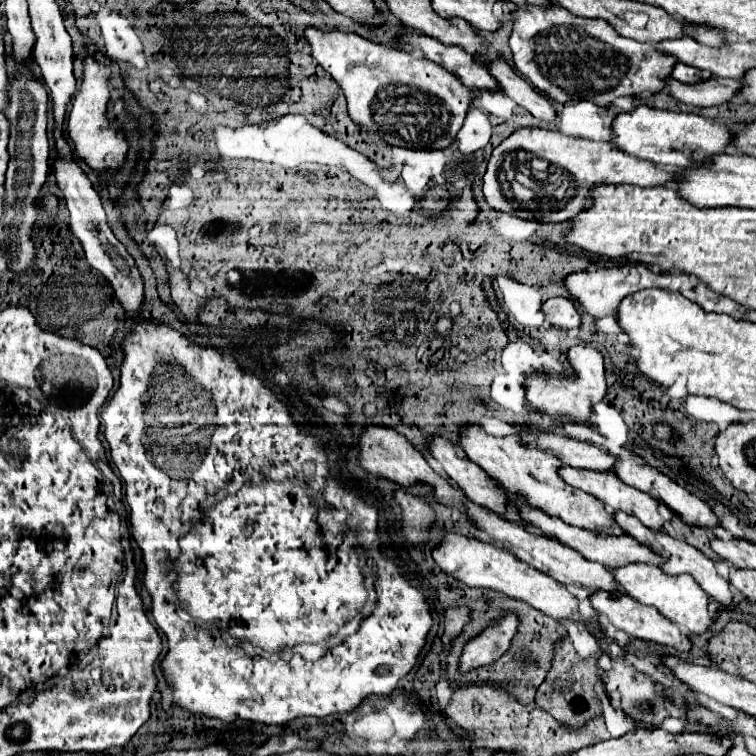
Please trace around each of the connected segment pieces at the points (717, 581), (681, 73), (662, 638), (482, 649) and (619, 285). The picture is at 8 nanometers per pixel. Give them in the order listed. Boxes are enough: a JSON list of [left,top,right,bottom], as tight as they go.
[[614,513,736,607],[672,63,712,85],[590,591,692,651],[460,613,518,673],[566,265,660,319]]

